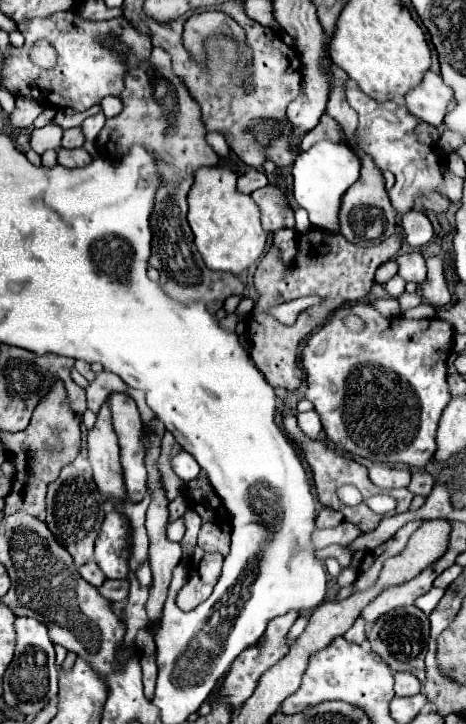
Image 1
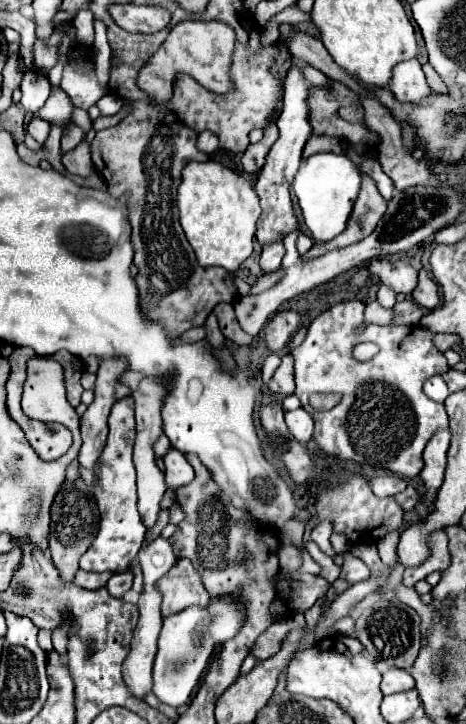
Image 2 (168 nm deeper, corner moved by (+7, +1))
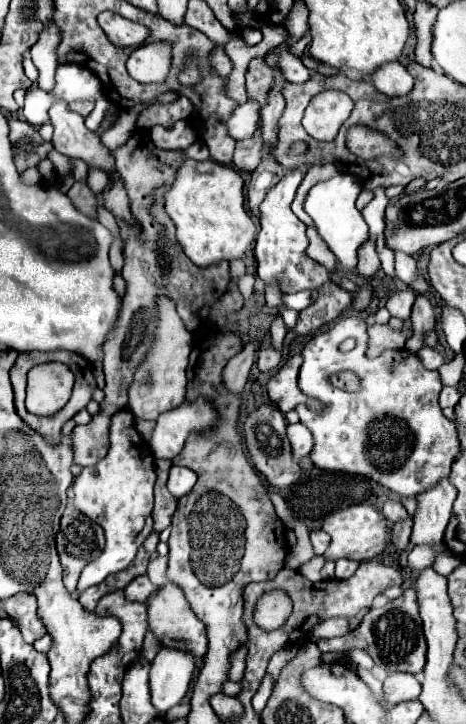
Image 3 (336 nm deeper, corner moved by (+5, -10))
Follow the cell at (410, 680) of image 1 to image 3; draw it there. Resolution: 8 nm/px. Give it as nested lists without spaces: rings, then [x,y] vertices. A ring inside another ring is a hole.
[[[391,673],[383,683],[383,697],[389,707],[417,699],[419,693],[421,693],[421,685],[411,673]]]

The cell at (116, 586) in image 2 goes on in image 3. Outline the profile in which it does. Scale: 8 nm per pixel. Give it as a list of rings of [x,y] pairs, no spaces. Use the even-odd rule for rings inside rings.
[[[141,575],[141,577],[133,579],[133,583],[129,583],[129,585],[123,589],[123,593],[125,593],[125,597],[127,597],[129,601],[145,601],[145,599],[149,599],[151,593],[155,593],[155,589],[157,589],[157,587],[149,581],[149,577],[147,577],[147,575]]]

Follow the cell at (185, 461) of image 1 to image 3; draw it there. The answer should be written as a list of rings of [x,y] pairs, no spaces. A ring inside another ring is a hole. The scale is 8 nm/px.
[[[173,465],[171,471],[169,471],[167,489],[169,489],[169,493],[171,493],[173,497],[179,499],[179,497],[187,495],[187,493],[193,489],[195,481],[197,481],[197,475],[195,475],[191,469],[187,469],[187,467],[179,467],[179,465]]]

